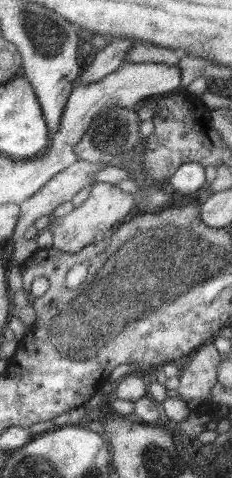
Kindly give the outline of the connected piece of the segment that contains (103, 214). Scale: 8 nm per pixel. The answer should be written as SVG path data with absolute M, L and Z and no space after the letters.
M92 183L89 196L76 209L72 209L70 213L62 217L52 217L47 225L48 231L52 234L51 247L67 254L80 251L83 247L90 245L97 235L122 222L124 216L130 213L130 209L136 204L137 201L130 193L122 192L111 183Z

